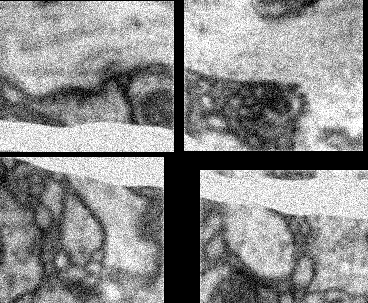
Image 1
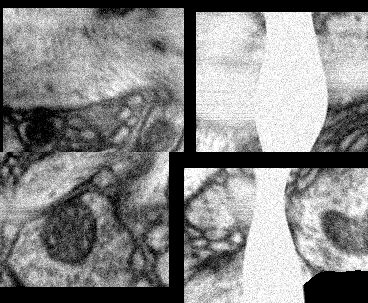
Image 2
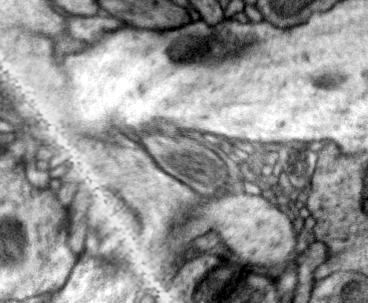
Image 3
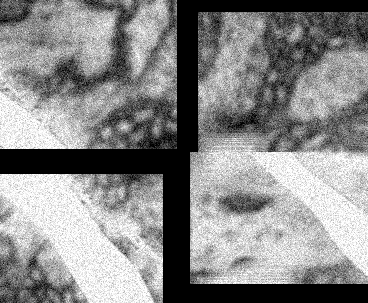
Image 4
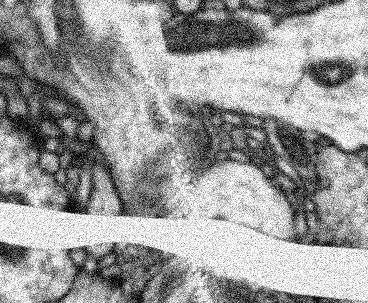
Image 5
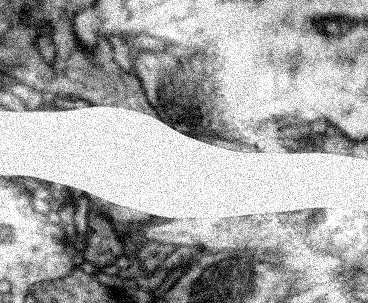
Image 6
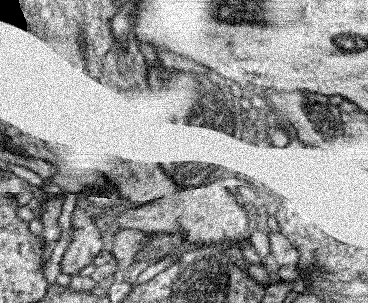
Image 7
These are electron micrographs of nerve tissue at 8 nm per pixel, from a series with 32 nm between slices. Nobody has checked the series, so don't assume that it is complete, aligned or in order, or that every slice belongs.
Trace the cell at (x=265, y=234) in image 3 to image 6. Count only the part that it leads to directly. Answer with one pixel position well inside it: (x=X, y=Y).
(x=213, y=228)

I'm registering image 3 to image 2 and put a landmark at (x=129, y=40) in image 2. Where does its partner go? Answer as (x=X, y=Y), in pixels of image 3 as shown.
(x=163, y=89)

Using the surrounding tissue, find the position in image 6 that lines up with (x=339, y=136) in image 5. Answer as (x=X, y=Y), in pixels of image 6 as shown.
(x=349, y=123)

